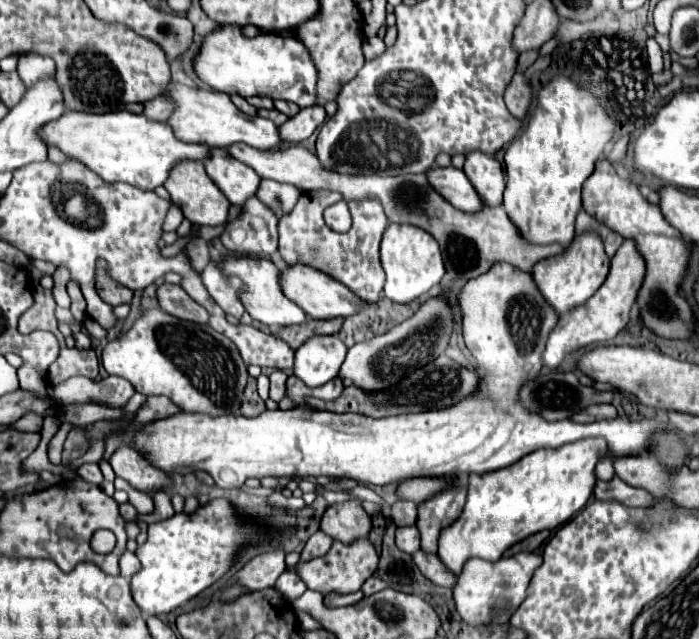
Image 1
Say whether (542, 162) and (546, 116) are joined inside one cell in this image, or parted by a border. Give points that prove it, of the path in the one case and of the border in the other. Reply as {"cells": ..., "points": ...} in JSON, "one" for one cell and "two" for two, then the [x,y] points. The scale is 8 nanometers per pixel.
{"cells":"one","points":[[544,153]]}

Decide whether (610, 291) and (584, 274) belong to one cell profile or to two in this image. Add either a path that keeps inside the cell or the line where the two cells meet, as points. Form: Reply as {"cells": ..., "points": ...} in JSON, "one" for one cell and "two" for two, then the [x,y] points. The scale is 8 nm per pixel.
{"cells":"two","points":[[559,316],[573,312],[574,309],[581,308],[582,305],[589,302],[590,297],[593,297],[596,291],[604,284],[611,267],[611,258]]}

